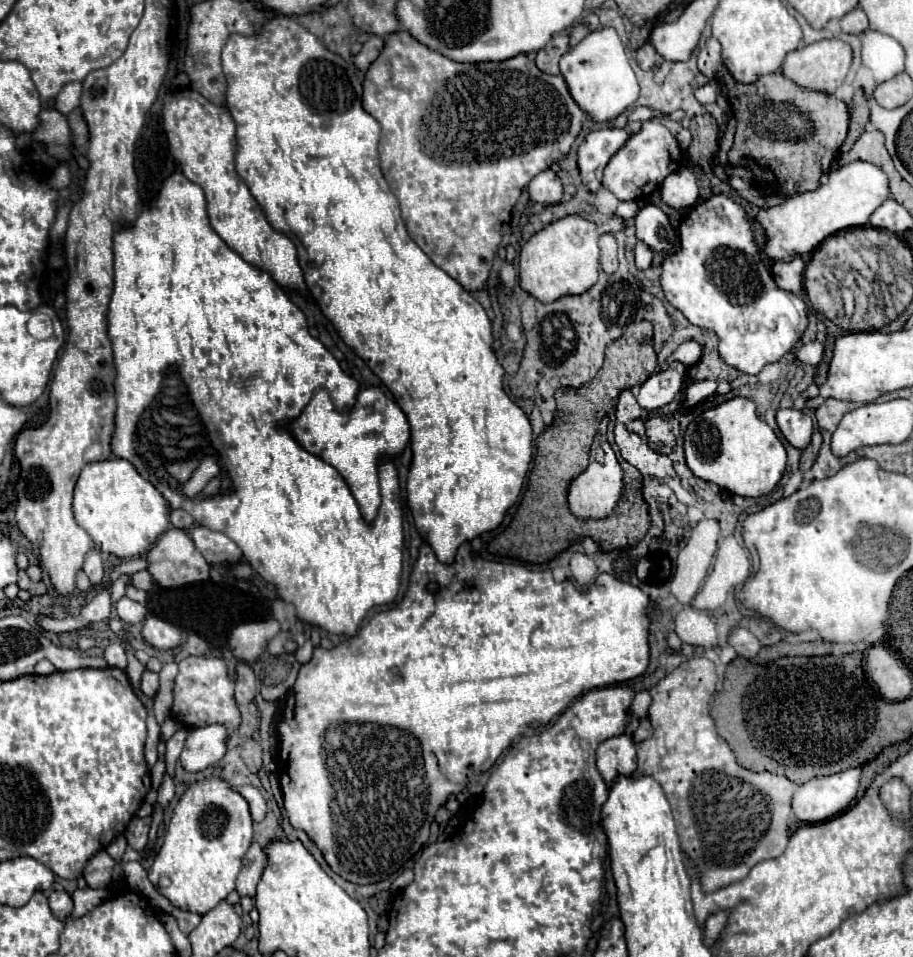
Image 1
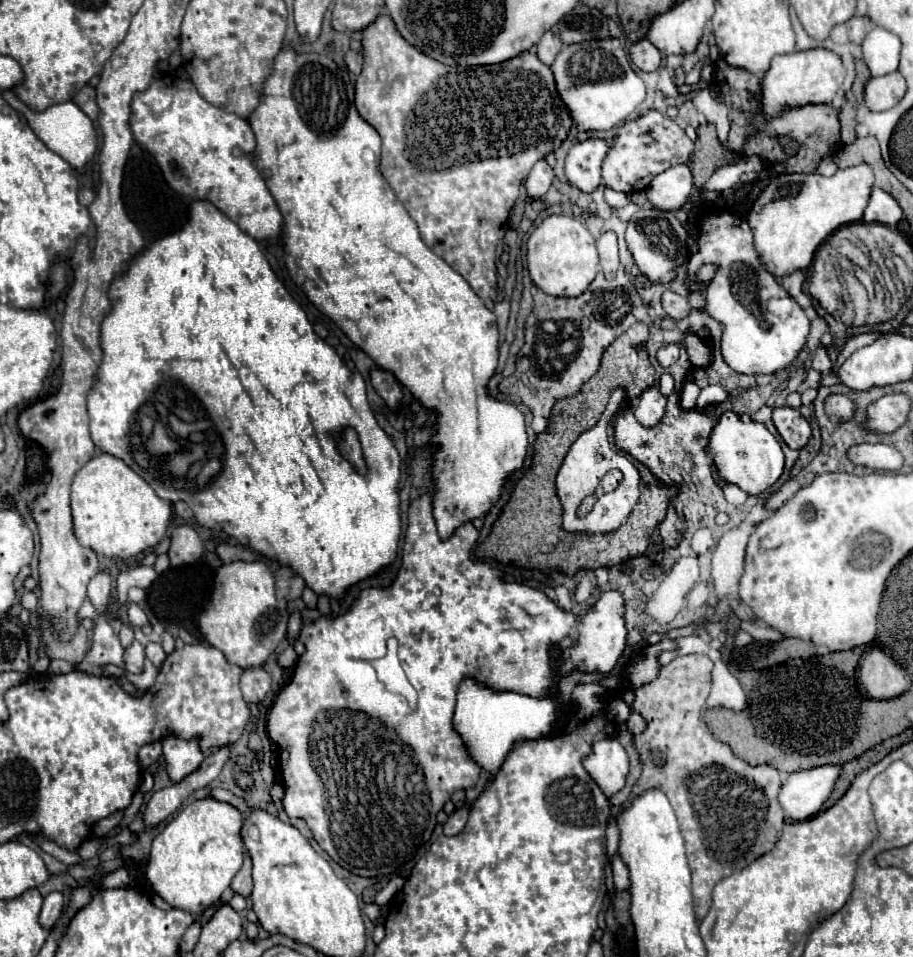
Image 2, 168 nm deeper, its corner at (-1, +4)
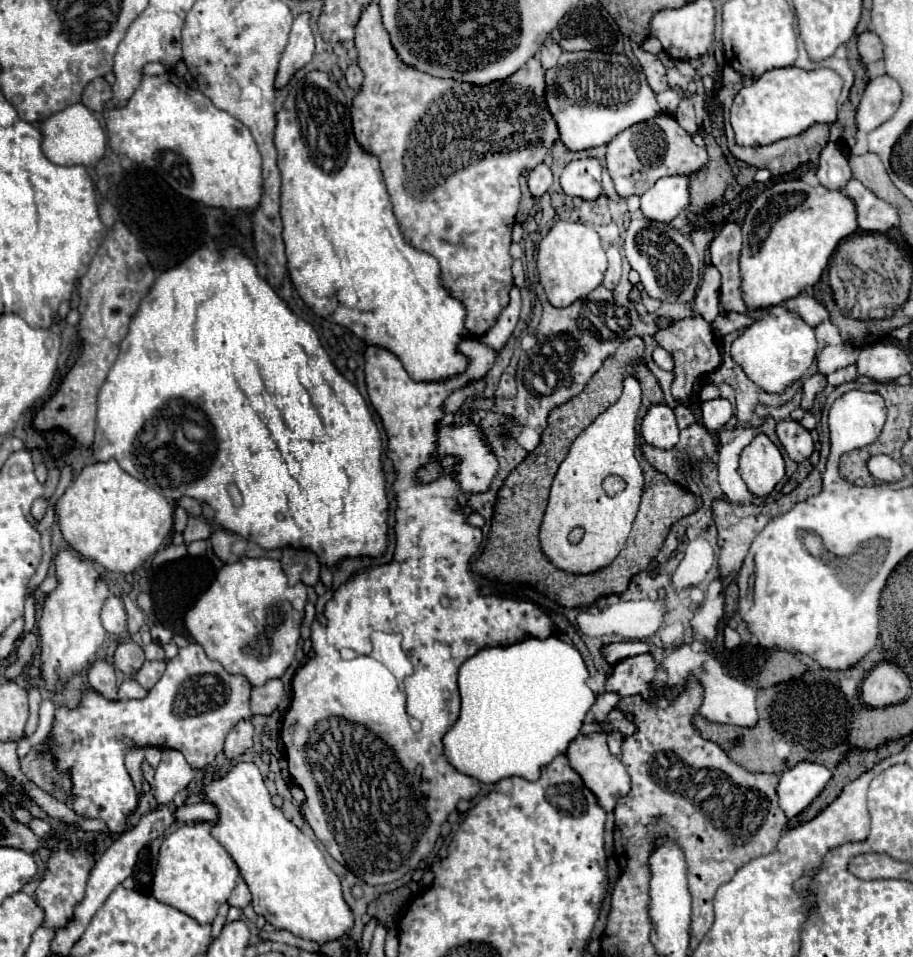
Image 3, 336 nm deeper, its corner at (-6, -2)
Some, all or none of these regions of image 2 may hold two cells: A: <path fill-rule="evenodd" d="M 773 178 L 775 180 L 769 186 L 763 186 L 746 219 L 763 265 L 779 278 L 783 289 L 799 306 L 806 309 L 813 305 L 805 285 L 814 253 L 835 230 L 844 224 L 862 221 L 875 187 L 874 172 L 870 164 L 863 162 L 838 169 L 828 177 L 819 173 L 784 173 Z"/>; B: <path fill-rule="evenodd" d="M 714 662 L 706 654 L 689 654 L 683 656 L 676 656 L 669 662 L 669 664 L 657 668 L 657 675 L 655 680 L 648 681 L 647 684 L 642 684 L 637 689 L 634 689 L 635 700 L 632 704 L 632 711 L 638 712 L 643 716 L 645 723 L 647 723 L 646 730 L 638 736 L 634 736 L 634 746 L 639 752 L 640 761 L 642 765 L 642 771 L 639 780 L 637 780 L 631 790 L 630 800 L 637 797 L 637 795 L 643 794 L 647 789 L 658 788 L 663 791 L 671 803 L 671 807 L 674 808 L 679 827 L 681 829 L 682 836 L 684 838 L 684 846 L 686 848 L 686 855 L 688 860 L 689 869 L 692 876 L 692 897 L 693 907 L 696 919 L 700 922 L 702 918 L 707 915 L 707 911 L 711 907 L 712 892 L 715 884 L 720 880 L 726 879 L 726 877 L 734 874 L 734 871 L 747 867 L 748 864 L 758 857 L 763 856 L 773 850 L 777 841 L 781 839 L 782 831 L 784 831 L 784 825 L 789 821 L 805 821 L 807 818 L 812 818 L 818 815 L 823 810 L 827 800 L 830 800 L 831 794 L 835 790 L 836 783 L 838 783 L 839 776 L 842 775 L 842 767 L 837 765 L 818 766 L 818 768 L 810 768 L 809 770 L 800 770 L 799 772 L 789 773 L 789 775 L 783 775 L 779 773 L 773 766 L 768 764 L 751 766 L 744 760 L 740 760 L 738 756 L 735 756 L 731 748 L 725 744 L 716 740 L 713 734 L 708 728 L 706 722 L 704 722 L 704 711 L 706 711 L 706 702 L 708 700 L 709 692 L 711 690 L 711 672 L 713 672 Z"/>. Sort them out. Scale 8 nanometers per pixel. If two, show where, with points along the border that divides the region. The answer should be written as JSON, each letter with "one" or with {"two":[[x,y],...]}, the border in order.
{"A":{"two":[[806,272],[802,268],[795,268],[779,278]]},"B":{"two":[[784,776],[777,799],[785,812],[787,820]]}}

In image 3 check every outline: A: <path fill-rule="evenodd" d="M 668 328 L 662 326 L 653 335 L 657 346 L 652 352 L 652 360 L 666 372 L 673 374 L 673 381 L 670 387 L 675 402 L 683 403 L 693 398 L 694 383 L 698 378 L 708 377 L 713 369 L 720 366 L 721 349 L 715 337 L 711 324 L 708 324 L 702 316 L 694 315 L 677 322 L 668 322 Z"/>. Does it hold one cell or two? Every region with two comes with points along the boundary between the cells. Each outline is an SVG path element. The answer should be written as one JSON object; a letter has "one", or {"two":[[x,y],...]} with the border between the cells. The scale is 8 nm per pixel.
{"A":{"two":[[657,345],[660,345],[672,358],[672,369],[670,372]]}}

